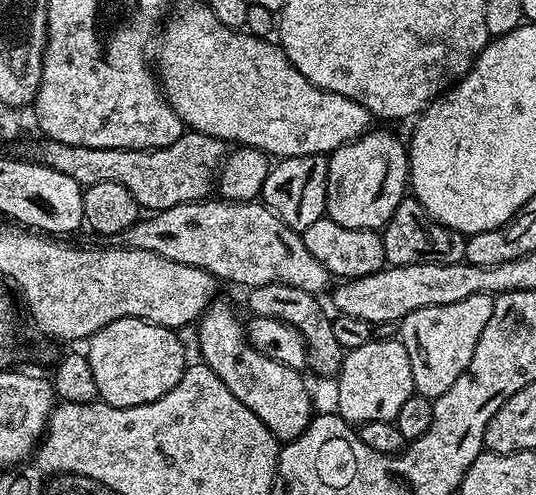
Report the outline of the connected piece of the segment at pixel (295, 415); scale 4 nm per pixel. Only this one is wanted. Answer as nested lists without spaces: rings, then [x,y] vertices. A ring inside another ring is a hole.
[[[216,313],[201,327],[200,353],[204,356],[201,357],[203,364],[209,365],[214,375],[218,375],[218,379],[222,379],[222,383],[226,383],[226,387],[230,387],[230,391],[234,391],[234,395],[262,419],[262,423],[266,423],[277,442],[287,443],[306,431],[314,410],[312,397],[300,378],[303,376],[260,353],[249,340],[245,326],[240,326],[230,314]]]

